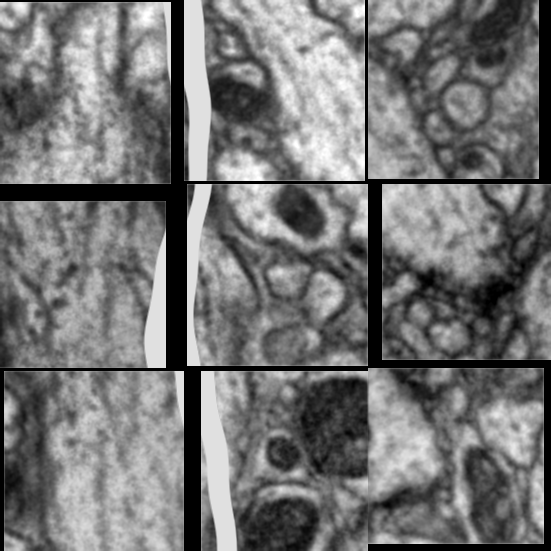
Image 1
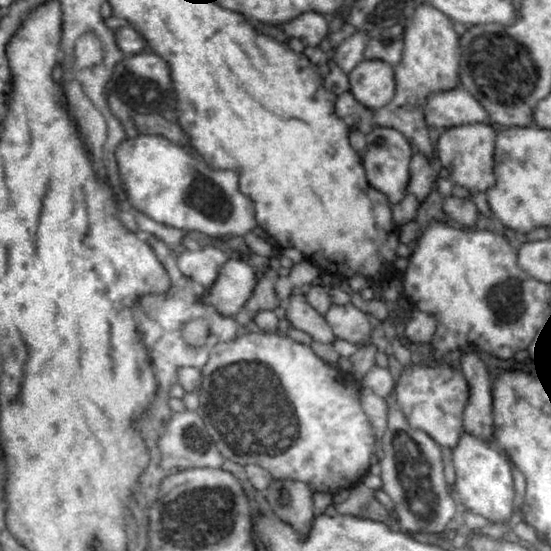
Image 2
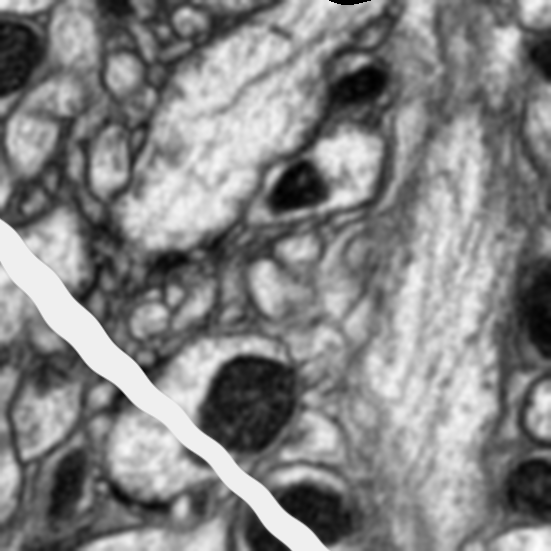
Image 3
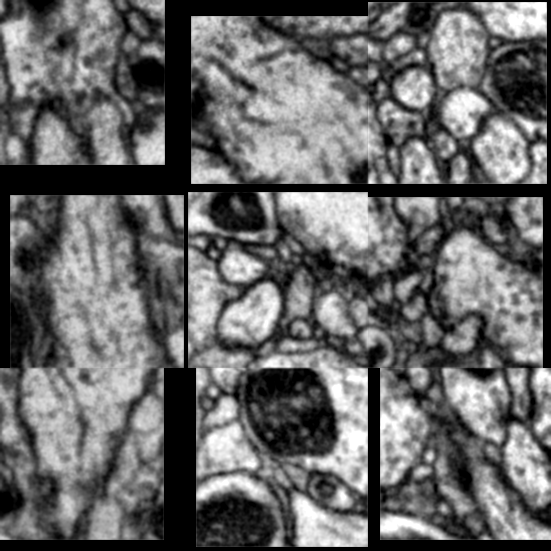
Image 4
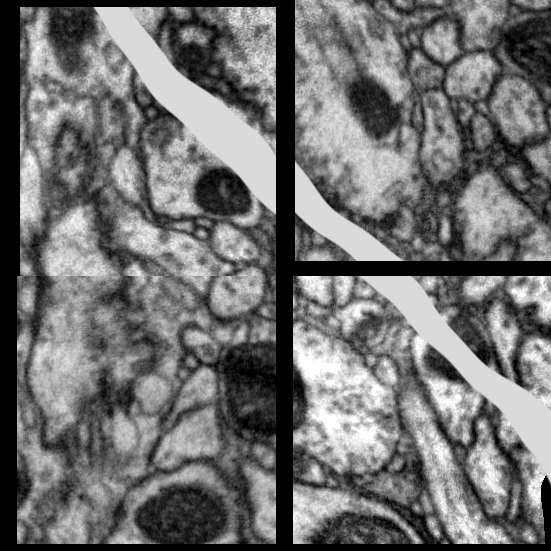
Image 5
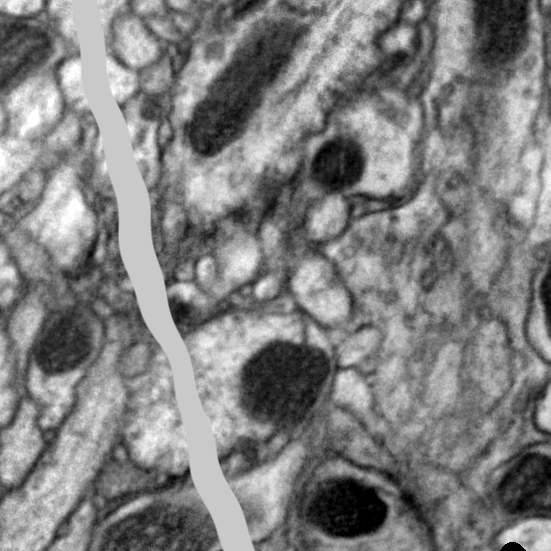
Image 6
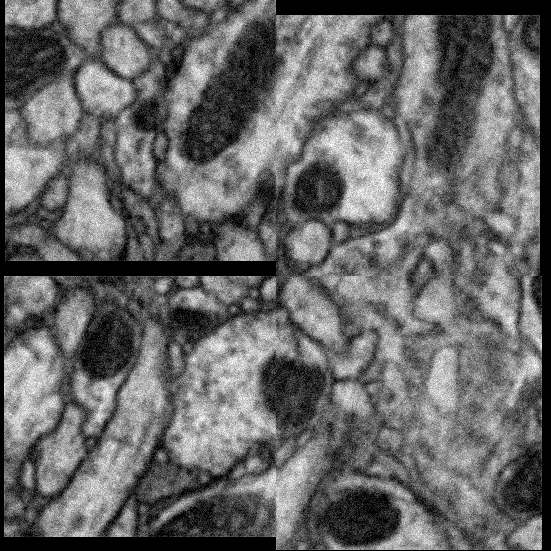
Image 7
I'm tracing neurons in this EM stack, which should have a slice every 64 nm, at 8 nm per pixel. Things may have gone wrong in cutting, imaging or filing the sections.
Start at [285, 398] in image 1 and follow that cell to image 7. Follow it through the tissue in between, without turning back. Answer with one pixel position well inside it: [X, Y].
[360, 351]

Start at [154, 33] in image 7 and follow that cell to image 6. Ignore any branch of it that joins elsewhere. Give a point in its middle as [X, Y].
[162, 27]

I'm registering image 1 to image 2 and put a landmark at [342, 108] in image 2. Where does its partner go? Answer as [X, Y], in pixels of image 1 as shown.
[433, 124]

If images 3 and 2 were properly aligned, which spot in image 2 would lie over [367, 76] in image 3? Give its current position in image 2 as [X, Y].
[129, 78]

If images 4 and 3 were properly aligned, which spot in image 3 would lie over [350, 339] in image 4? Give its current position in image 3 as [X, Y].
[184, 319]

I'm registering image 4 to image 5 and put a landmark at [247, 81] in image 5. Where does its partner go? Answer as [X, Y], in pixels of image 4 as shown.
[227, 130]

